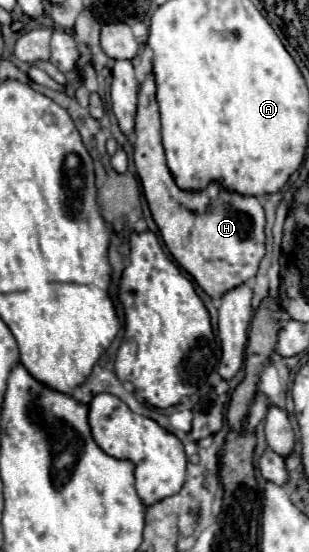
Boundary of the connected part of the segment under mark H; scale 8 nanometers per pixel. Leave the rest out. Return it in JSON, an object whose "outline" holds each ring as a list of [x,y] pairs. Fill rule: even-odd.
{"outline":[[[149,75],[141,83],[137,121],[135,121],[135,167],[143,185],[143,195],[157,223],[161,237],[175,261],[197,281],[197,285],[215,301],[231,287],[239,287],[257,275],[259,261],[265,255],[265,213],[255,197],[225,191],[211,183],[205,191],[181,191],[165,163],[161,145],[159,107],[155,101],[155,83]]]}

